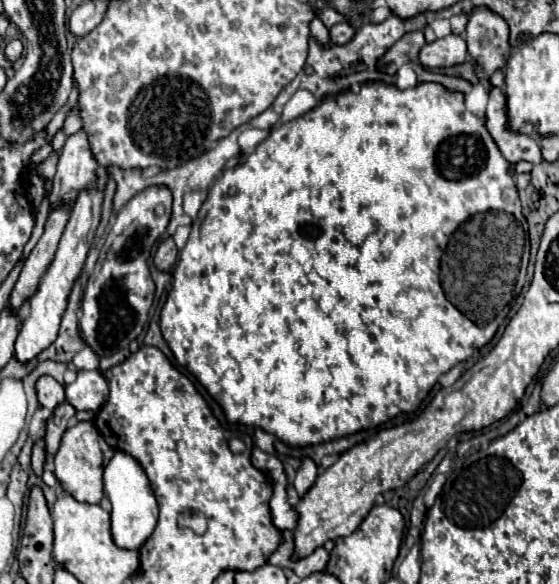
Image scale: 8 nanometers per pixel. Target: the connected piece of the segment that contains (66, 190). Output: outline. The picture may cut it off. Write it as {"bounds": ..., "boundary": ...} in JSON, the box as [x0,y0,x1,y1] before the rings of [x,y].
{"bounds":[50,130,98,204],"boundary":[[[84,130],[68,136],[60,160],[58,160],[58,172],[54,176],[54,188],[50,202],[60,204],[64,200],[76,200],[78,192],[84,188],[90,188],[96,180],[94,170],[98,162],[92,156],[92,150],[88,148],[88,134]]]}

